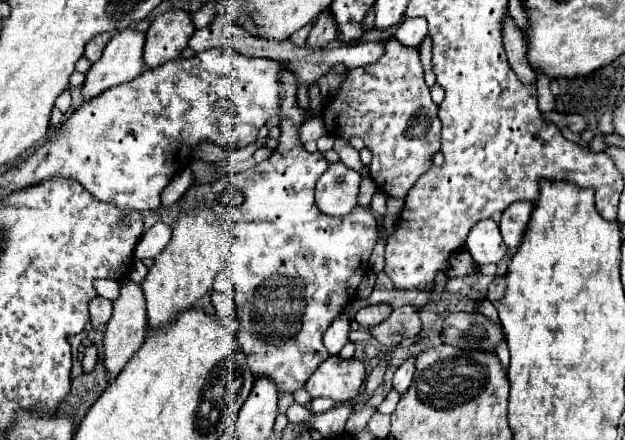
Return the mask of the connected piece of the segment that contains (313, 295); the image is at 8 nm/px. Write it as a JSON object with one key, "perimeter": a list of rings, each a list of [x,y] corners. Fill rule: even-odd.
{"perimeter":[[[282,66],[282,110],[278,124],[280,138],[268,160],[212,184],[192,186],[182,200],[182,210],[190,208],[198,200],[206,200],[218,214],[228,214],[228,221],[222,221],[226,226],[222,270],[236,286],[234,300],[238,304],[238,340],[242,344],[242,352],[246,354],[246,362],[254,376],[264,372],[280,390],[290,392],[304,388],[310,374],[314,374],[314,370],[328,358],[322,336],[332,320],[338,318],[340,310],[354,298],[364,276],[362,264],[368,264],[378,240],[376,218],[368,208],[356,206],[348,216],[326,216],[318,210],[312,184],[318,182],[322,172],[328,168],[328,162],[322,152],[306,152],[300,140],[300,126],[308,118],[322,116],[322,108],[300,108],[296,102],[296,90],[298,82],[294,82],[294,72],[288,66]],[[224,190],[240,190],[244,194],[242,206],[222,204],[218,198]]]}

